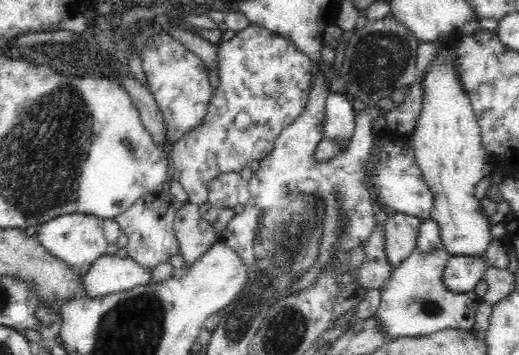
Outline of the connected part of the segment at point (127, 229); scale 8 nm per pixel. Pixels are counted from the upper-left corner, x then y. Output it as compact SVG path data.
M169 192L160 195L148 194L137 200L129 210L114 218L121 229L121 234L127 236L128 256L141 269L149 269L151 272L161 262L167 262L169 256L179 252L179 243L173 230L173 223L180 207L182 205L173 201L173 196Z

